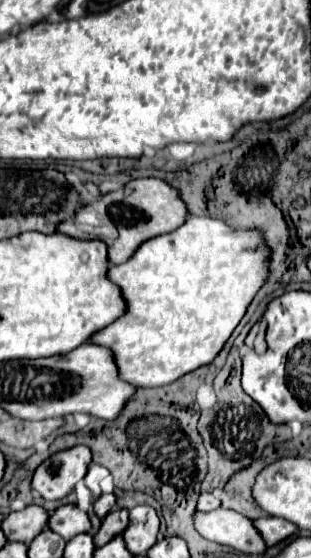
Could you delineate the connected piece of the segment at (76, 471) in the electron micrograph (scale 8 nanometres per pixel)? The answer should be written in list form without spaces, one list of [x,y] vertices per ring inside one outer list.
[[[79,444],[69,450],[59,450],[37,466],[31,488],[37,490],[45,500],[61,500],[85,476],[89,464],[91,450],[87,446]]]

